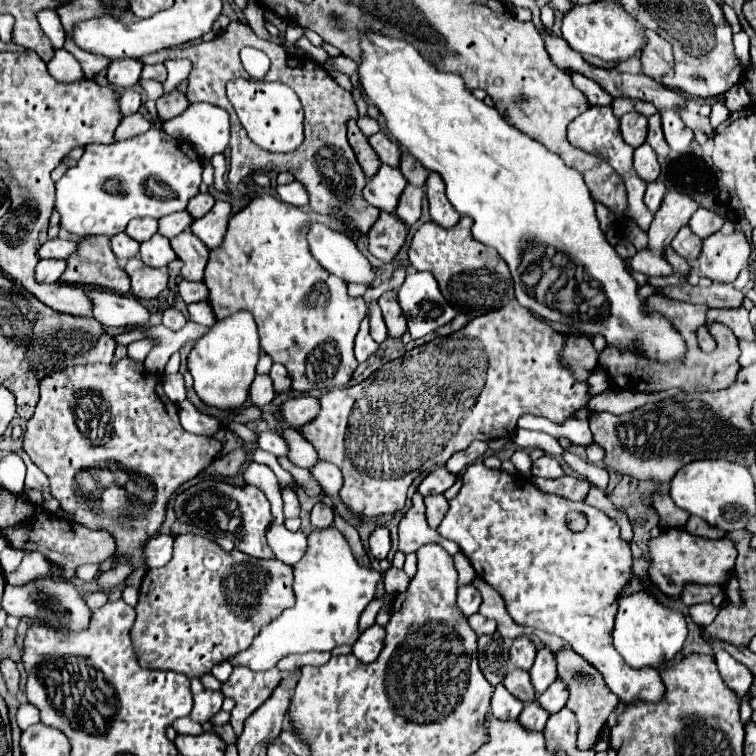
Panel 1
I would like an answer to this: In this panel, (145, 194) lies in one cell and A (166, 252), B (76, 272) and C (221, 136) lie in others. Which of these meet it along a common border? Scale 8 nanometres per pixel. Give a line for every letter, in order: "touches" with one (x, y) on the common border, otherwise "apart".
A: apart
B: touches (96, 235)
C: touches (183, 140)

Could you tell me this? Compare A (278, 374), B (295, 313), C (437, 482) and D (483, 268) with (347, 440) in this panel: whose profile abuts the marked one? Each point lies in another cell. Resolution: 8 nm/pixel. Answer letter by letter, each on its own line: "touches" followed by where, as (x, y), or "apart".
A: apart
B: touches (333, 388)
C: touches (435, 466)
D: touches (492, 310)

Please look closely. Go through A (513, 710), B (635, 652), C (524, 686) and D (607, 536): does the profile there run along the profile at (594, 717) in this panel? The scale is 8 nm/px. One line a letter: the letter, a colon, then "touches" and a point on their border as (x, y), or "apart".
A: apart
B: apart
C: apart
D: touches (596, 669)

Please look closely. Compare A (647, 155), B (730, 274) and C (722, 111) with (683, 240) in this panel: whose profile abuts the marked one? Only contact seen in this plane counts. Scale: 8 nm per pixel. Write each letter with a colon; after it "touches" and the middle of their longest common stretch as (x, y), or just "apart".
A: apart
B: touches (700, 251)
C: apart

